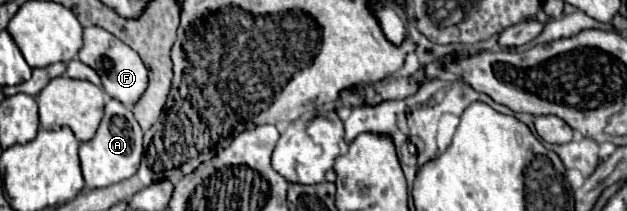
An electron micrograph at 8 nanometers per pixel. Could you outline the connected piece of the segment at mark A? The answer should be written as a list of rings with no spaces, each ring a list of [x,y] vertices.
[[[109,98],[105,106],[105,116],[101,120],[97,134],[89,142],[81,142],[79,146],[79,160],[81,160],[81,172],[83,172],[85,186],[105,188],[125,178],[131,178],[137,172],[139,162],[143,158],[141,140],[143,140],[143,130],[133,118],[133,112],[127,106],[119,104],[117,100]]]

